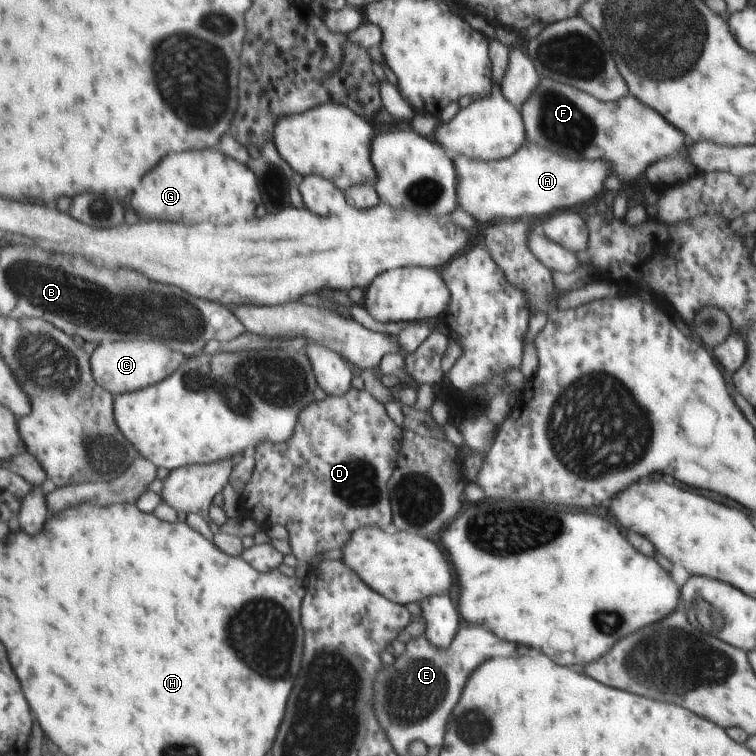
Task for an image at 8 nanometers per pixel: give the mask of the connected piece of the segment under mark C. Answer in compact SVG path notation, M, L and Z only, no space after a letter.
M158 340L104 341L92 354L94 378L113 396L133 393L168 378L186 359L180 351L168 348Z

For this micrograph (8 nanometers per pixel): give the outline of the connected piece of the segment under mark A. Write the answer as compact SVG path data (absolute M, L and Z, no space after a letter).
M526 142L514 154L495 161L468 157L453 157L451 161L457 176L457 206L484 225L516 218L541 221L564 209L582 208L580 204L590 202L604 190L604 178L610 174L610 166L606 166L606 162L582 159L572 162L561 154Z

